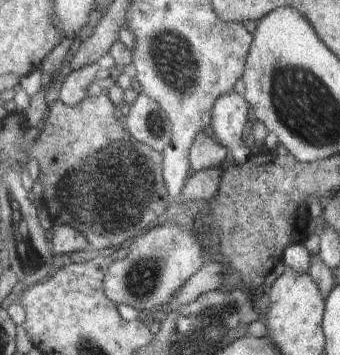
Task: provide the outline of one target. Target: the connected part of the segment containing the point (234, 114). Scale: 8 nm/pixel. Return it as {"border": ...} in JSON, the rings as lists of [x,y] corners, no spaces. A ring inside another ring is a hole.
{"border":[[[237,92],[222,94],[212,108],[212,129],[220,145],[229,151],[231,163],[242,165],[254,148],[244,145],[242,134],[252,122],[245,96]]]}

